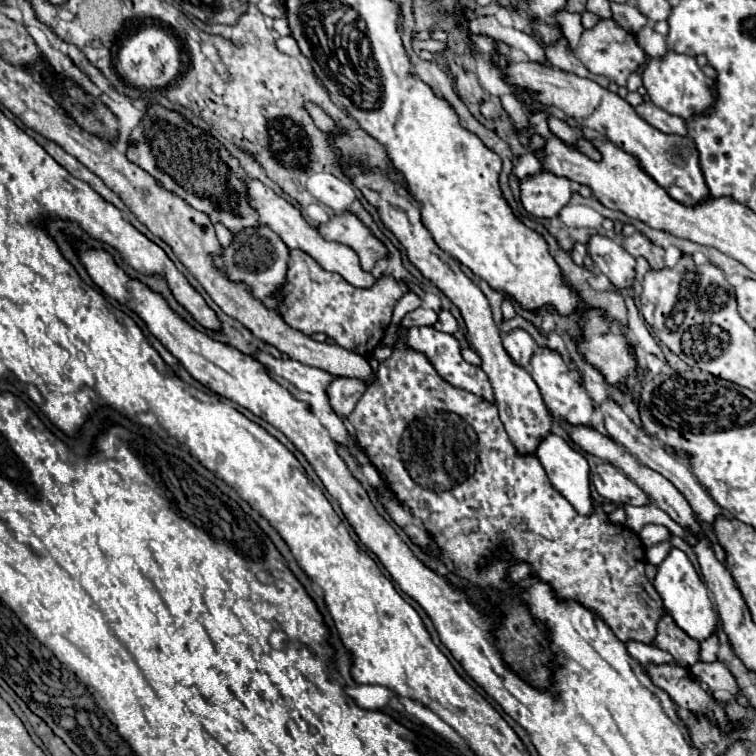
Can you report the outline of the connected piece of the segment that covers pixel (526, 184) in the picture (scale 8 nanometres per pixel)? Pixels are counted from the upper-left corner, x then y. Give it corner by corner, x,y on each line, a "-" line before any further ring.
542,171
522,181
520,193
522,193
520,201
530,215
552,219
570,201
572,189
566,177
558,177
554,173

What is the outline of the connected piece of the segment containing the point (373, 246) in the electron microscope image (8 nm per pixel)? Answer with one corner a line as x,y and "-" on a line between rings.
350,211
330,217
318,227
318,233
326,241
336,241
350,247
360,257
362,271
372,271
378,259
388,259
386,245
372,235
372,231

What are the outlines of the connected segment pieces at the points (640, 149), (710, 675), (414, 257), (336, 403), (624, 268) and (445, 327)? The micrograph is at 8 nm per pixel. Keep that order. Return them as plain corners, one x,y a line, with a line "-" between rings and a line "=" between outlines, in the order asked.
510,63
506,71
502,71
504,79
508,83
518,83
518,87
530,87
532,91
538,91
538,101
548,107
558,107
568,119
572,119
578,127
590,129
600,133
606,141
614,143
622,151
630,153
638,159
640,167
678,203
694,207
710,197
708,185
704,181
698,149
696,149
696,161
694,161
694,141
690,137
680,135
668,135
652,125
648,125
634,107
618,97
616,93
600,87
598,83
590,79
582,79
574,73
566,73
560,69
554,69
550,65
540,63
=
720,661
696,663
694,667
690,667
690,673
694,677
698,677
700,681
704,681
710,687
710,691
724,689
724,691
730,691
730,693
738,693
738,685
736,685
734,677
730,675
730,671
=
358,167
344,169
344,173
352,179
352,183
364,193
364,197
378,209
384,225
400,239
404,249
408,251
410,261
422,271
426,279
430,279
460,311
466,321
466,329
470,335
472,347
478,351
482,359
482,371
488,375
494,395
496,395
496,407
500,411
500,419
516,447
518,455
530,455
536,453
538,445
550,435
552,427
552,415
538,391
538,385
530,377
530,373
524,367
518,367
512,357
506,353
502,345
502,337
498,327
492,321
492,311
488,305
488,299
484,293
462,273
460,263
446,251
442,251
436,241
432,239
430,231
424,227
420,217
420,207
416,203
410,203
406,193
398,193
394,183
378,169
374,171
360,171
=
338,377
328,387
330,405
340,417
346,417
346,413
354,411
354,405
358,403
358,399
362,397
366,388
367,385
362,379
=
594,235
588,243
588,253
616,289
630,289
636,285
636,259
616,241
=
440,311
440,313
438,313
438,321
434,323
434,327
436,327
438,331
444,331
444,333
454,333
454,331
458,329
458,323
456,323
456,319
452,317
450,311

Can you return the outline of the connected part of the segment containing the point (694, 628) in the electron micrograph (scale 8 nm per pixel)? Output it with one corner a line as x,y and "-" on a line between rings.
672,547
670,553
668,553
668,557
656,569
658,571
656,571
656,577
654,577
652,585
658,591
658,595
662,597
666,613
692,639
696,639
696,641
708,639
716,631
716,623
718,623
716,611
714,611
714,603
712,603
712,599
708,595
706,585
700,581
694,565
686,557
686,553
680,551
680,549
676,549
676,547

